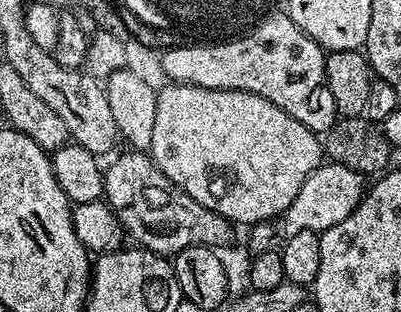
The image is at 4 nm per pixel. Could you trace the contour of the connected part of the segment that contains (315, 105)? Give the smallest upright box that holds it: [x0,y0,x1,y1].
[162,19,339,133]

